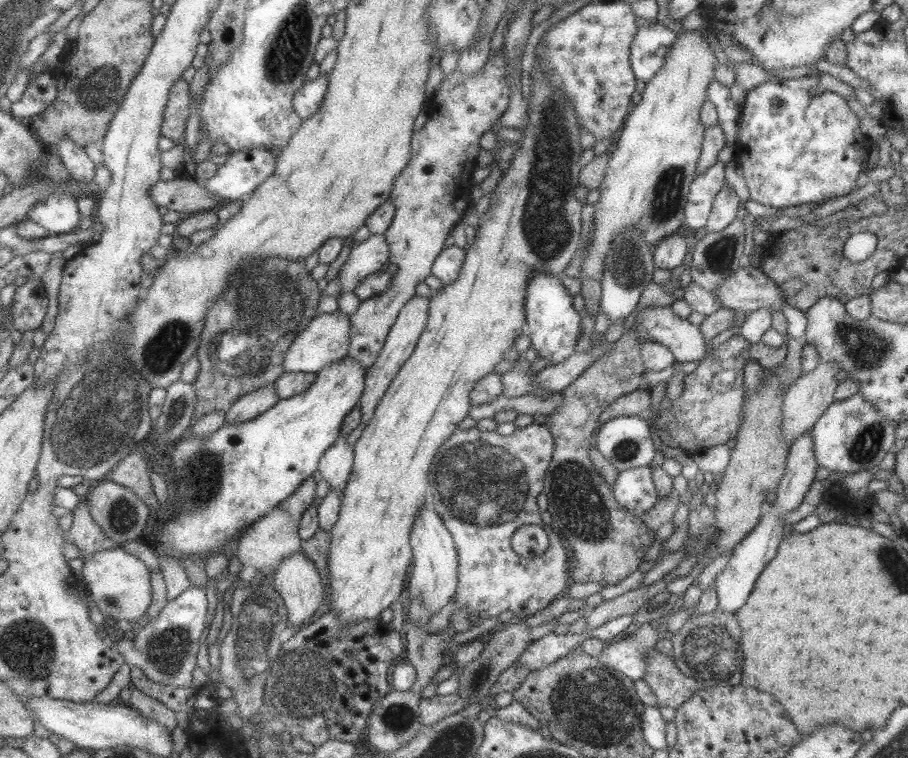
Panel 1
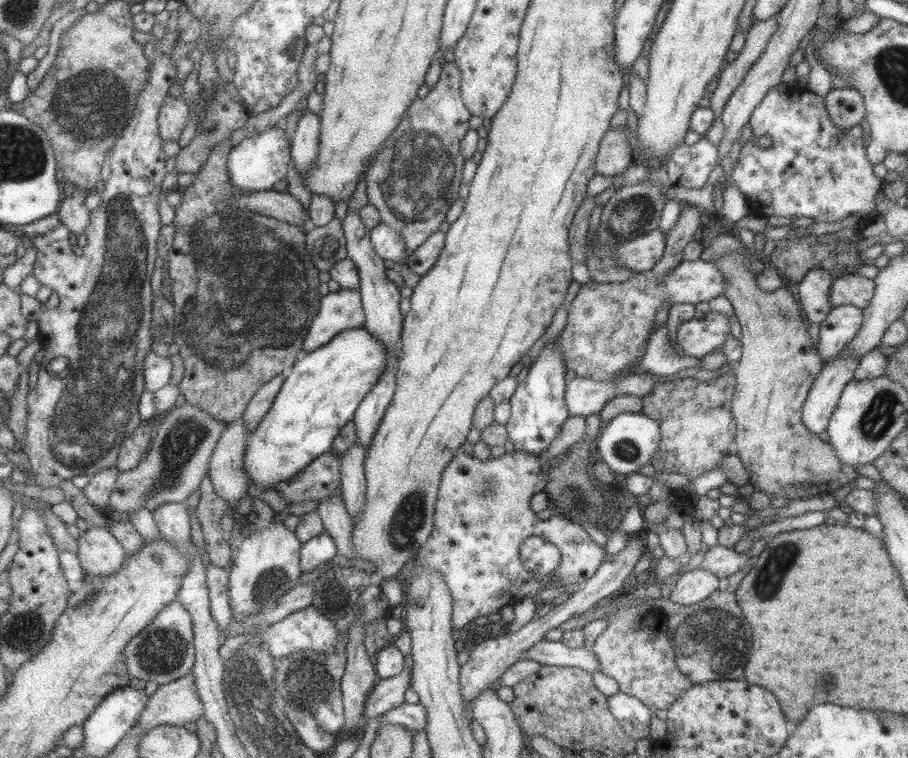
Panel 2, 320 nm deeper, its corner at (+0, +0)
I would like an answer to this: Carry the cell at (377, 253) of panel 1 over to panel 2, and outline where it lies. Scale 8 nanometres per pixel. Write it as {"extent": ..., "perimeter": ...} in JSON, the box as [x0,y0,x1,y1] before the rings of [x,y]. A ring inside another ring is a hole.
{"extent":[370,221,406,263],"perimeter":[[[381,221],[370,229],[370,243],[377,256],[383,260],[401,263],[406,256],[403,238]]]}

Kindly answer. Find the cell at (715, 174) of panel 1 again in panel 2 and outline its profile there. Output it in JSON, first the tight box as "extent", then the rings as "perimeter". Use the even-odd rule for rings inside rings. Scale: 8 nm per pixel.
{"extent":[666,137,718,188],"perimeter":[[[707,137],[693,144],[677,145],[669,154],[666,167],[671,185],[701,188],[711,170],[718,164],[718,148]]]}

